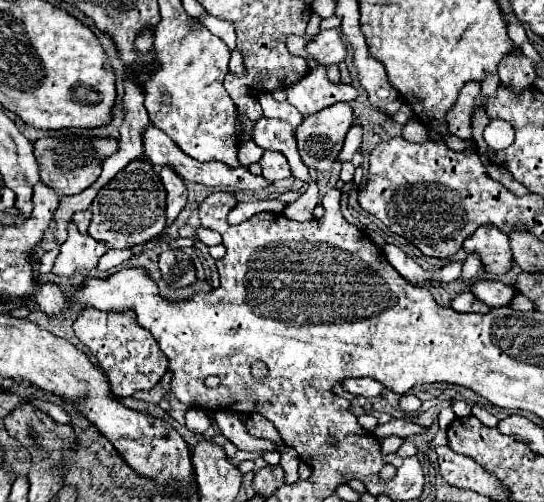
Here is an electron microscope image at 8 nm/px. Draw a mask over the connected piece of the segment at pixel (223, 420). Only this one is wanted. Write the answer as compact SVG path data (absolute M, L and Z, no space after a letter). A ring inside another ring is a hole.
M219 411L215 413L215 423L219 427L219 431L237 447L243 451L279 451L279 447L273 441L267 439L259 439L247 433L245 425L239 421L237 413L225 413Z

